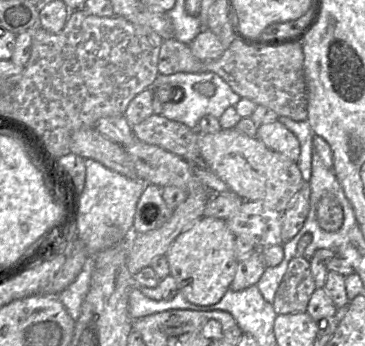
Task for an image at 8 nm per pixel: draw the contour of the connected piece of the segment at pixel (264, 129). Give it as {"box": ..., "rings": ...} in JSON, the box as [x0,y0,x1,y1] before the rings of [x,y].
{"box":[256,121,301,164],"rings":[[[275,121],[259,126],[256,137],[269,149],[285,155],[298,164],[301,150],[299,140],[281,122]]]}

